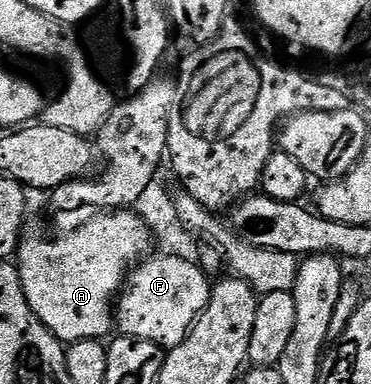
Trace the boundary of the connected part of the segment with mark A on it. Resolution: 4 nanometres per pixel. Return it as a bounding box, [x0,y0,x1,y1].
[17,209,153,345]

